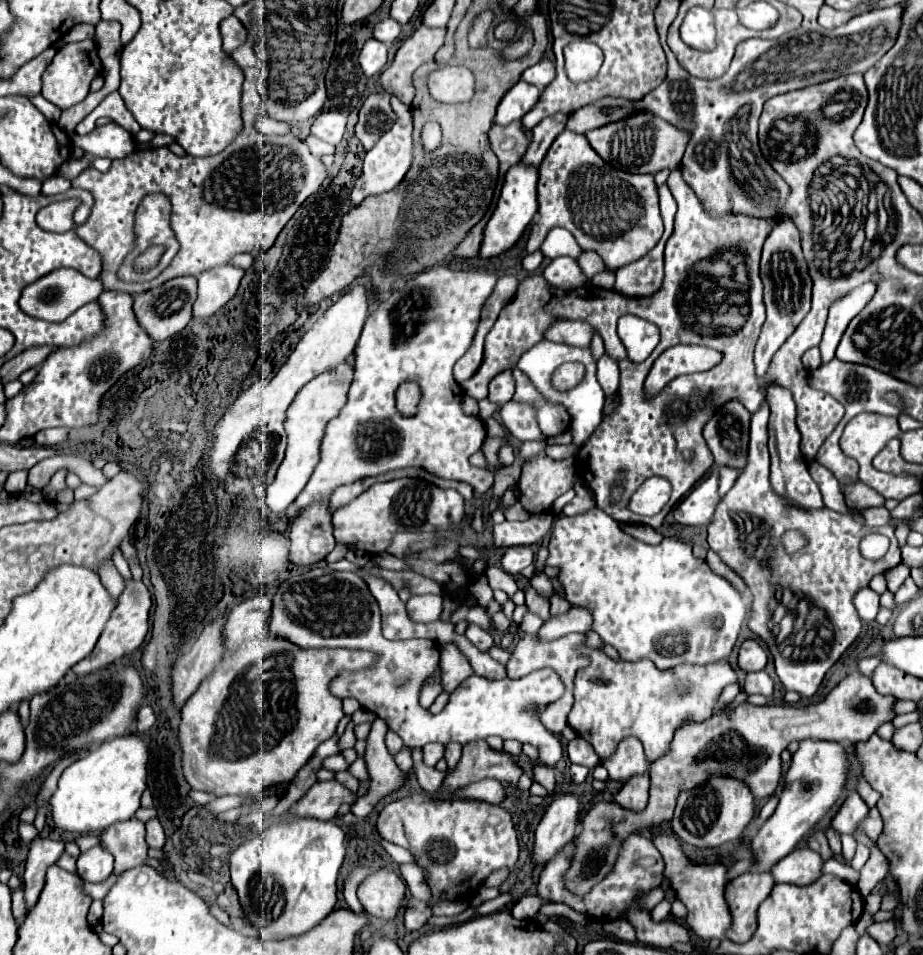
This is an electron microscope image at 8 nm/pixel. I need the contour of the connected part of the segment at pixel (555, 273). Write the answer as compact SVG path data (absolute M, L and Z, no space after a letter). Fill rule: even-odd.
M567 256L551 260L547 264L547 268L543 270L543 276L549 284L553 284L557 288L563 288L563 290L575 290L575 288L587 284L587 276L579 268L577 260L567 258Z

